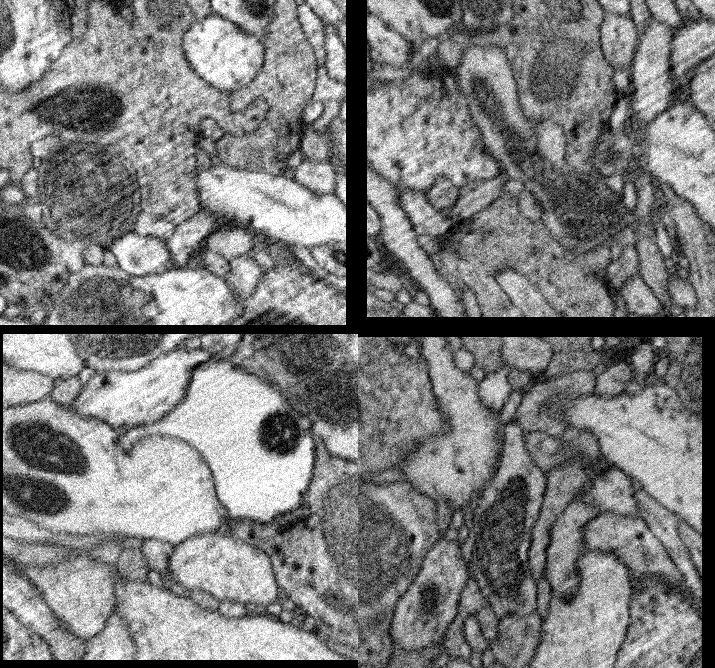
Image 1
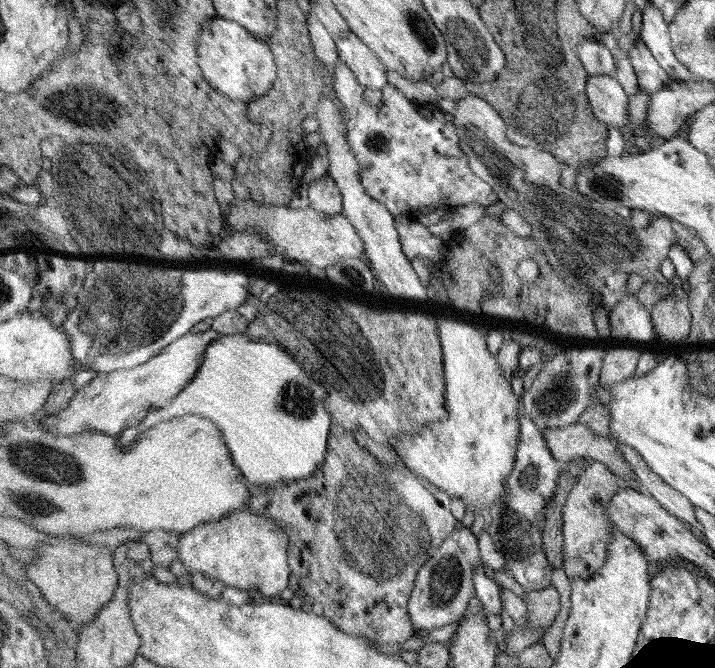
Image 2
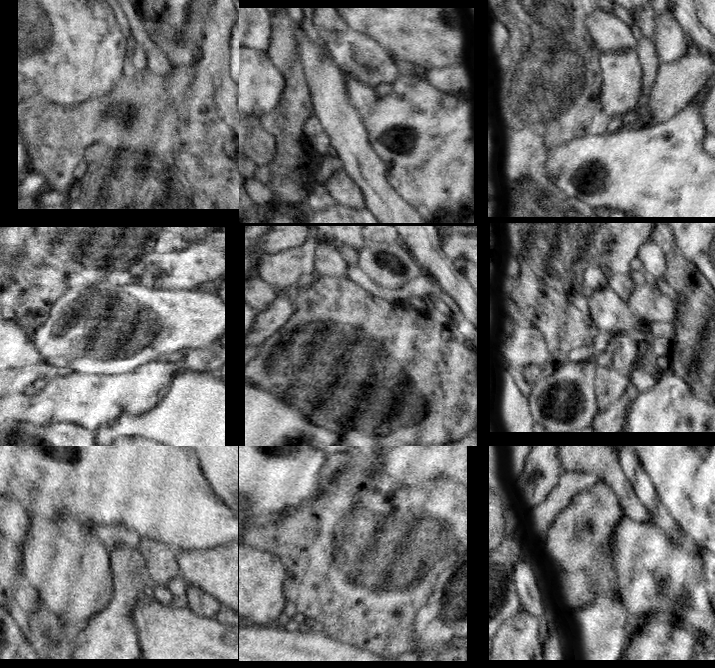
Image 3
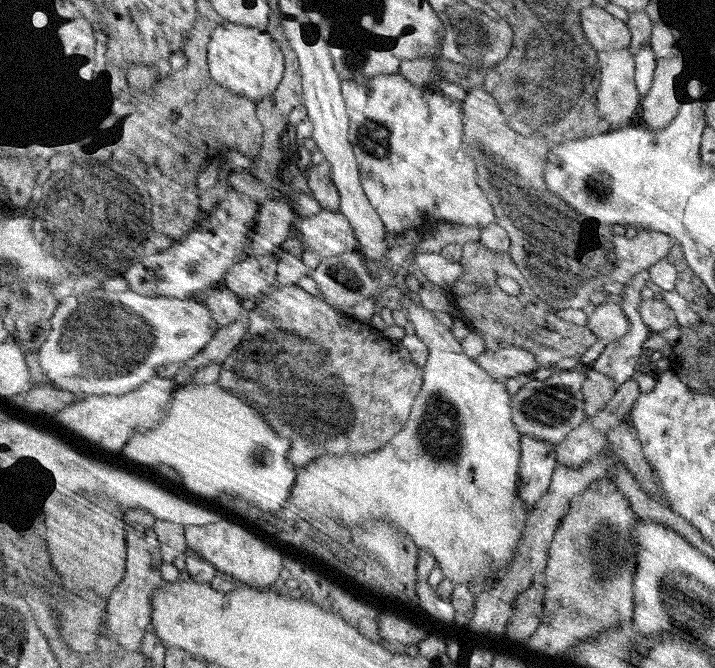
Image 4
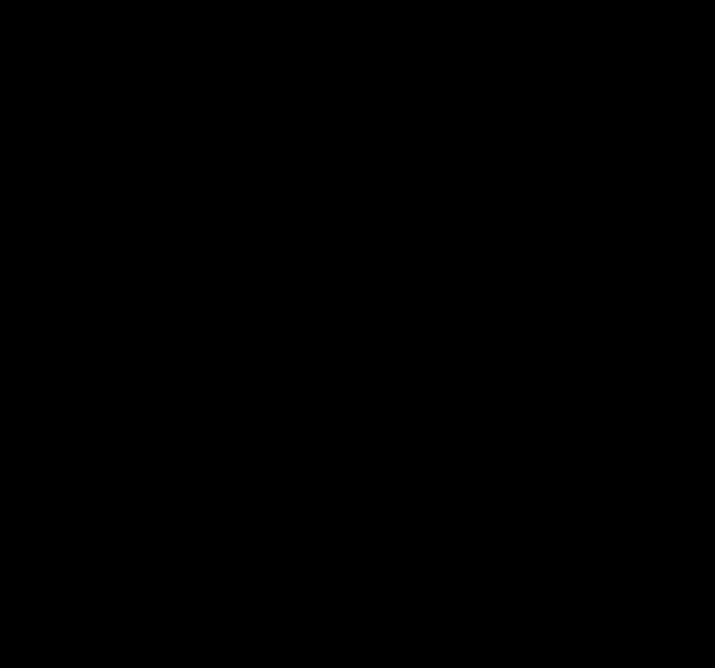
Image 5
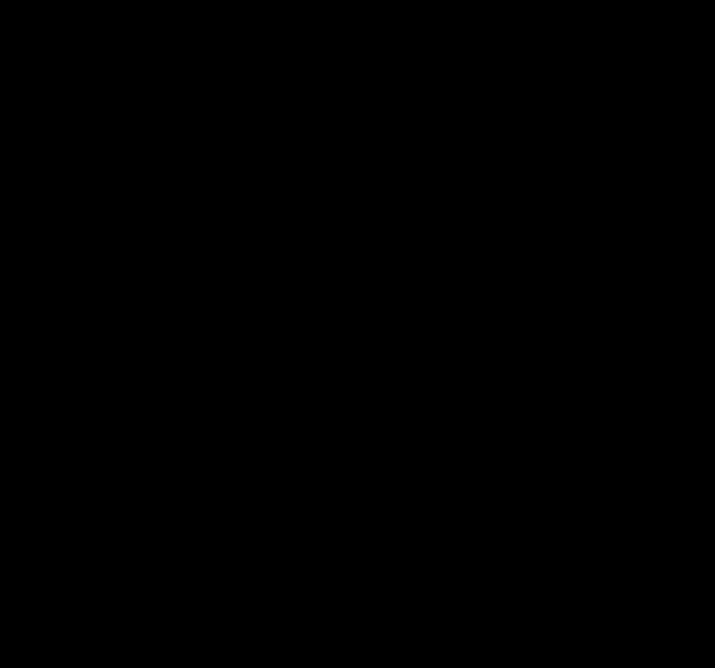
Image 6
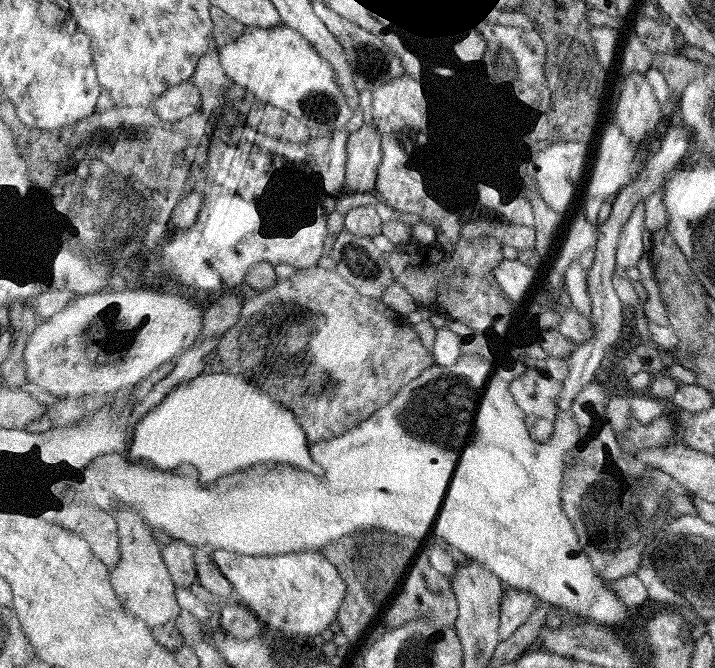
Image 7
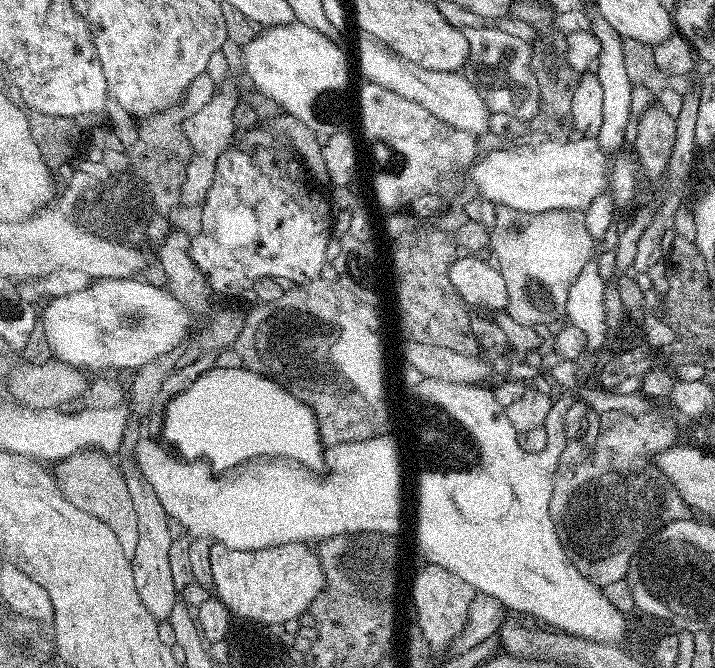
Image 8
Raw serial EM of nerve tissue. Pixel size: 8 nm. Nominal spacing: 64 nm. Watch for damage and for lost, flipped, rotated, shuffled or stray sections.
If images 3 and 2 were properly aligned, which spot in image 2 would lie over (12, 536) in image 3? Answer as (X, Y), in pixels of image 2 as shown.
(17, 541)

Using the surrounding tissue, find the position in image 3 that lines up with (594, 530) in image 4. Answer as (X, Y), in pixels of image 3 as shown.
(591, 524)

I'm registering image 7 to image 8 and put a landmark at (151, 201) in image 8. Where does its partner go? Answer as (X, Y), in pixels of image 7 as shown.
(142, 206)

